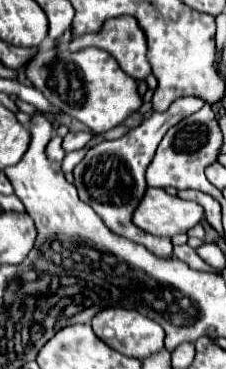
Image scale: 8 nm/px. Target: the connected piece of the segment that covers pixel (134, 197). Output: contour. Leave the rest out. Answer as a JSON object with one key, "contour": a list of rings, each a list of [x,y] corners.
{"contour":[[[179,97],[169,107],[169,111],[153,113],[151,117],[143,119],[143,123],[139,127],[131,129],[127,135],[123,135],[119,139],[113,139],[113,141],[103,141],[97,147],[93,147],[91,151],[87,151],[85,157],[81,159],[81,163],[73,169],[79,199],[85,201],[87,205],[91,205],[95,209],[95,213],[101,217],[111,231],[121,235],[121,237],[127,237],[135,243],[145,245],[151,253],[155,253],[159,257],[173,255],[171,239],[145,233],[143,229],[133,225],[131,216],[133,211],[137,209],[139,201],[143,199],[145,191],[147,191],[145,169],[153,161],[153,155],[155,155],[155,149],[157,149],[159,141],[163,139],[163,135],[173,125],[177,125],[183,117],[199,111],[203,105],[205,105],[205,101],[201,97]]]}

